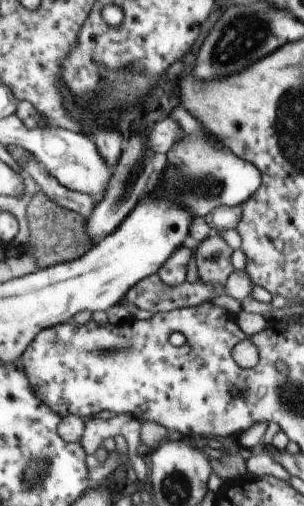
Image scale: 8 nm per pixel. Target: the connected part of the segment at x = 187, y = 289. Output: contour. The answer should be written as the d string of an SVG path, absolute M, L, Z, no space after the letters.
M156 274L133 286L121 299L124 304L134 304L140 310L156 314L201 305L216 295L224 294L222 285L206 285L202 281L184 281L178 287L164 285Z

